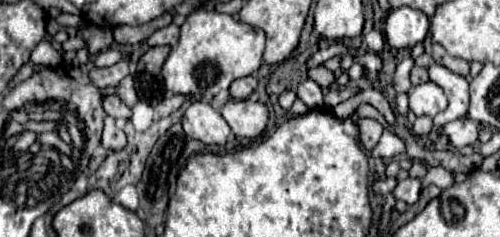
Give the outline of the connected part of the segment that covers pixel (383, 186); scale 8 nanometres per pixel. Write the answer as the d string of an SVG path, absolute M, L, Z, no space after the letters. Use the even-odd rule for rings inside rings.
M384 177L382 179L375 180L373 184L373 190L378 195L385 195L392 192L396 184L396 178Z

